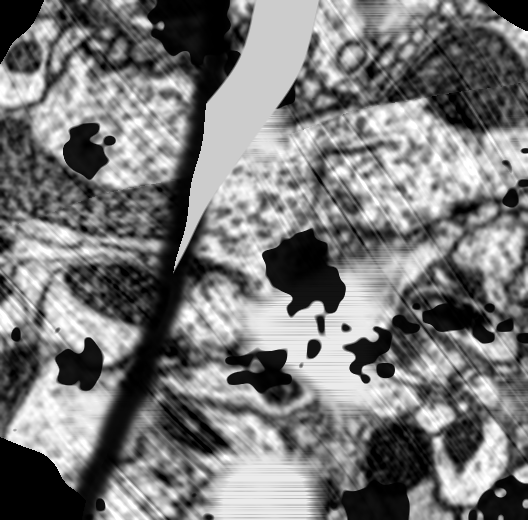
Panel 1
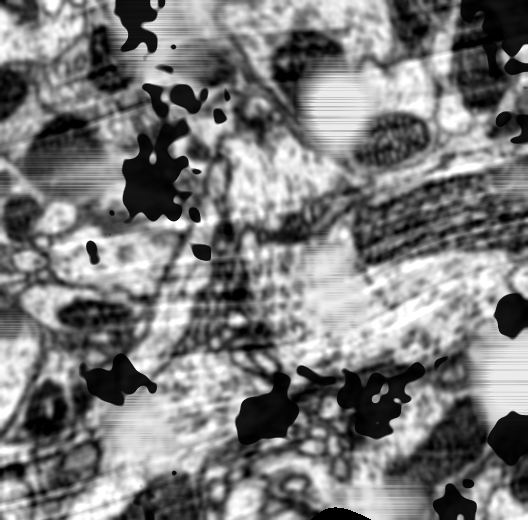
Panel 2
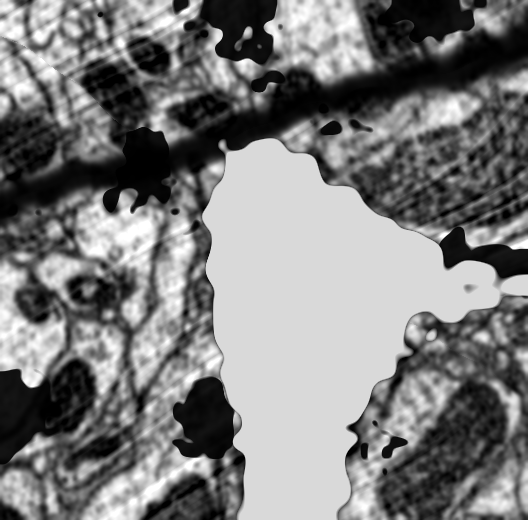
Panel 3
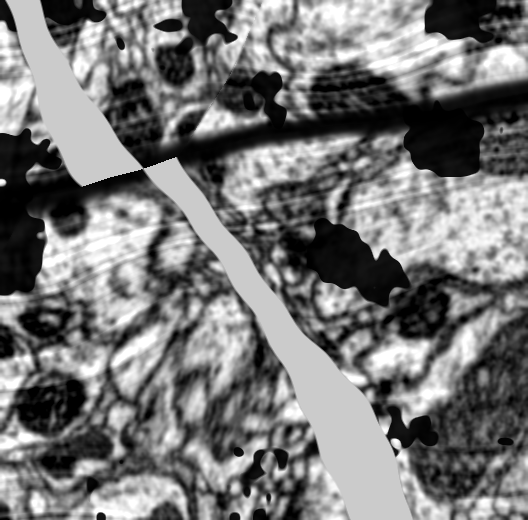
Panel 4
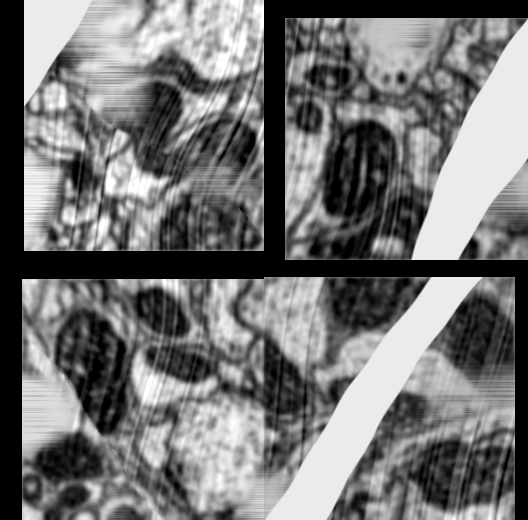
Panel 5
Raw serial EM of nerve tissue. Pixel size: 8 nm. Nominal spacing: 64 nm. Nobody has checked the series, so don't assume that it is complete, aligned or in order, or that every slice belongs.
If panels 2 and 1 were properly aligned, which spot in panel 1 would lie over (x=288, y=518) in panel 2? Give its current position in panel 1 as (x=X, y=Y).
(x=375, y=27)

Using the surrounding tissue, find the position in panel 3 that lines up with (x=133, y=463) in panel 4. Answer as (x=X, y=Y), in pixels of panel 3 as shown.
(x=149, y=457)

